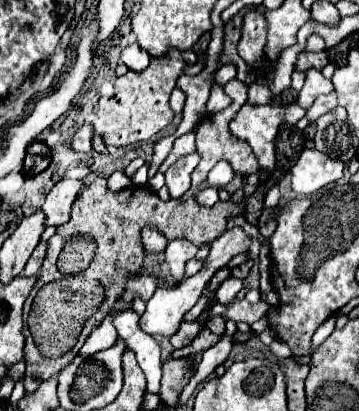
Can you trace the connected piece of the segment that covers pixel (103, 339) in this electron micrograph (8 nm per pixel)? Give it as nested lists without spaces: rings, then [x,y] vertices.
[[[112,311],[103,322],[95,328],[83,347],[79,350],[78,354],[89,358],[96,352],[110,348],[118,338],[118,334],[112,320],[114,316],[120,312]]]

